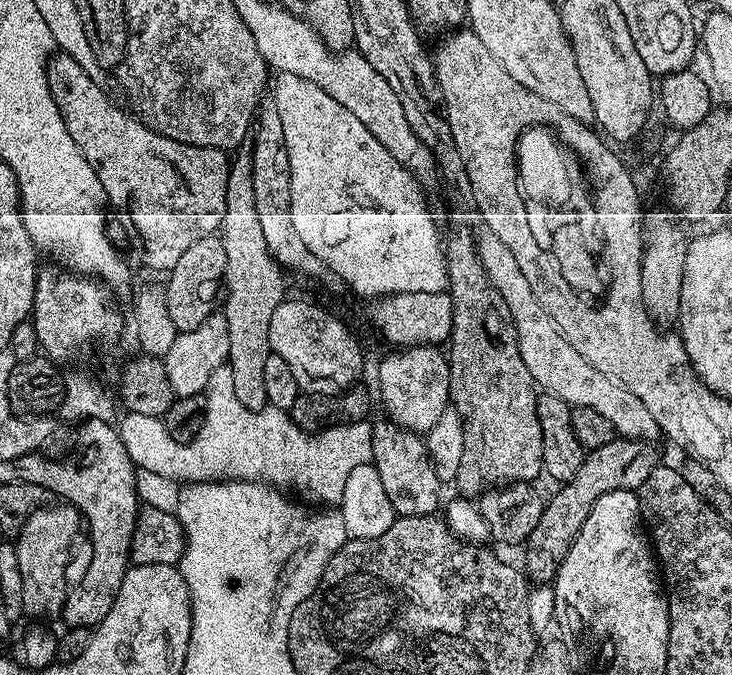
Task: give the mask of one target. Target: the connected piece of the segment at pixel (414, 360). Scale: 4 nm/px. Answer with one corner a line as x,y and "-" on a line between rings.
408,346
403,350
396,350
393,356
388,356
384,361
380,364
380,369
377,370
376,376
380,379
380,396
378,392
378,400
384,403
384,408
386,411
387,419
391,420
393,424
396,424
399,428
405,428
406,430
410,430
411,432
417,434
426,434
429,430
434,426
434,422
438,422
438,418
442,418
442,414
445,410
450,406
450,401
448,399
448,395
450,394
450,370
448,369
448,358
447,355
441,349
436,346

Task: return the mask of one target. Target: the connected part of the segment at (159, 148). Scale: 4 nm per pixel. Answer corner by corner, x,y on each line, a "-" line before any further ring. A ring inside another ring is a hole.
57,51
49,56
48,64
60,68
60,72
56,72
56,68
47,68
50,94
56,92
54,102
60,100
58,110
64,108
62,122
68,120
66,130
70,130
70,138
74,138
86,162
90,162
98,174
107,203
114,204
128,215
140,239
145,266
161,274
171,272
178,258
182,258
194,242
213,235
220,227
222,214
226,214
229,153
222,148
179,144
177,140
155,132
135,115
124,113
116,102
112,107
104,108
104,112
84,112
84,104
76,104
76,100
104,100
109,93
106,91
100,96
105,90
103,87
76,88
80,80
89,80
90,74
64,52
-
60,60
64,60
64,68
60,68
-
76,108
84,112
84,120
76,116
-
68,112
76,116
76,124
72,124

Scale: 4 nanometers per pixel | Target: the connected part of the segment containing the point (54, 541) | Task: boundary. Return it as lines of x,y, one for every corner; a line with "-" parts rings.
56,503
60,504
36,508
29,516
25,516
24,525
20,527
14,540
18,570
22,574
22,606
24,616
28,618
59,617
70,591
68,551
76,540
76,531
79,528
81,531
82,517
71,504

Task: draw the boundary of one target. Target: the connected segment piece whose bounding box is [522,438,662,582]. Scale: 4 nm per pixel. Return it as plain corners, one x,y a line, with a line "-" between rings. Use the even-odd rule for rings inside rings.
614,438
606,442
606,446
591,449
585,455
577,473
568,481
561,483
557,492
547,497
544,513
534,526
534,530
523,545
523,571
532,582
552,582
560,563
566,558
574,538
582,530
582,522
586,522
586,514
610,490
638,490
655,468
661,467
662,460
656,453
657,445
647,440
626,440

